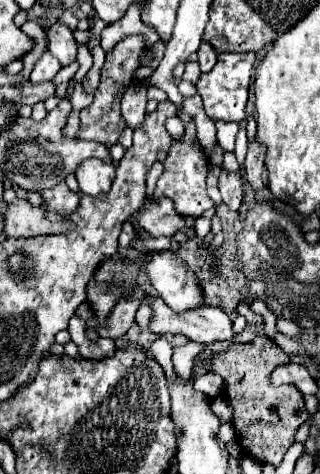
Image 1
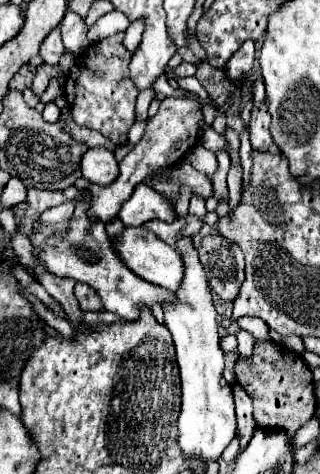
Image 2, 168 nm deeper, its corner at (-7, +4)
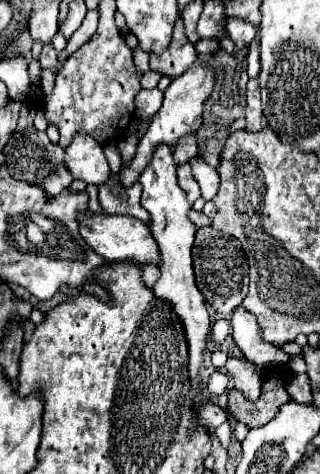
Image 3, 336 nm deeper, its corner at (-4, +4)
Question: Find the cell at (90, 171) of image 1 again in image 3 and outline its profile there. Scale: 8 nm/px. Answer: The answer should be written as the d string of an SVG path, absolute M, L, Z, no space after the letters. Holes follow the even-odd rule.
M77 134L73 138L71 146L65 150L65 164L73 178L87 184L101 186L111 176L101 144L89 134Z

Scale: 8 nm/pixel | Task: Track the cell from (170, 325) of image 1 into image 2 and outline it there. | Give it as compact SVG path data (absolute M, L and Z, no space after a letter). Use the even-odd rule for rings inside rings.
M76 186L66 188L64 192L36 192L36 190L28 190L26 192L26 214L20 218L16 230L26 234L34 246L34 254L36 258L42 262L42 266L46 268L46 272L58 276L58 278L72 278L76 282L84 282L88 286L92 286L96 290L96 294L102 300L102 306L118 316L122 316L124 320L136 320L140 310L152 308L154 302L172 302L172 292L154 286L146 280L142 280L140 276L136 276L132 270L128 270L124 266L122 260L118 260L118 254L112 250L112 240L108 238L104 224L102 222L92 222L88 218L88 208L90 208L90 192L88 190L78 190ZM66 200L74 200L76 208L74 208L74 216L68 224L66 230L66 242L48 242L48 246L44 244L44 250L38 250L38 238L32 232L34 222L40 218L40 214L52 206L58 206Z

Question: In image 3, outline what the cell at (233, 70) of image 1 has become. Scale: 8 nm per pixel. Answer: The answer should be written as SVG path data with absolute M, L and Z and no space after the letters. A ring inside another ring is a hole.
M229 20L227 32L229 32L229 38L235 42L237 52L241 52L243 48L249 48L249 44L253 42L257 30L251 24L243 22L243 20Z

